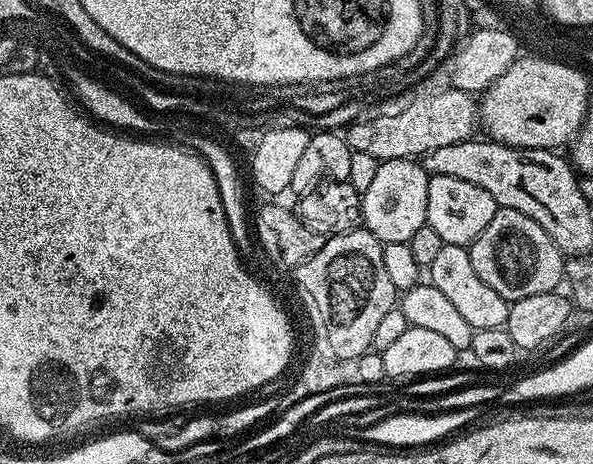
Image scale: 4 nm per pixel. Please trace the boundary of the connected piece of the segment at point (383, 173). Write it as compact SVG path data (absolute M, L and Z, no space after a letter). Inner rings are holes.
M403 157L380 162L374 180L362 194L363 228L367 229L369 233L373 233L382 243L408 241L414 235L414 231L418 231L418 227L422 227L426 223L426 187L429 176L429 173L424 170L423 164L416 159Z

